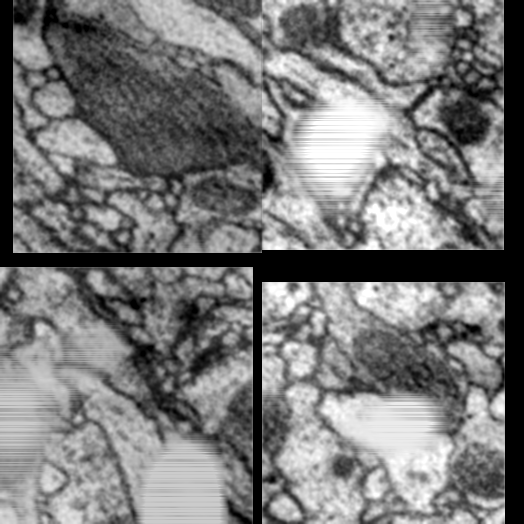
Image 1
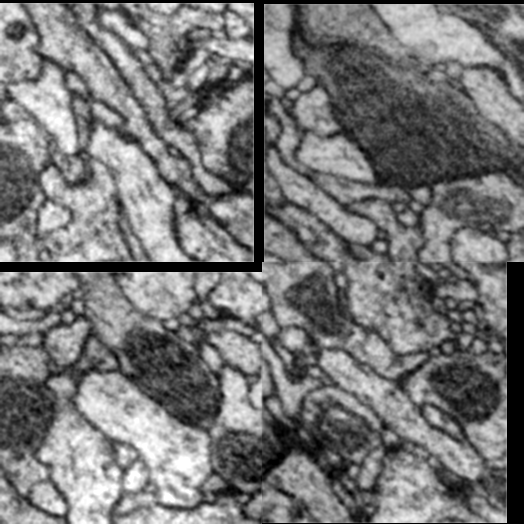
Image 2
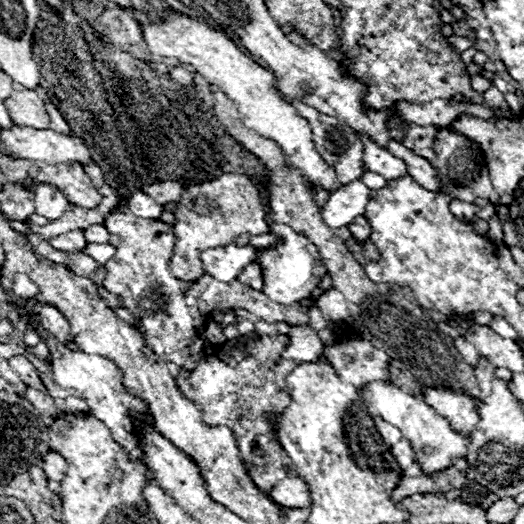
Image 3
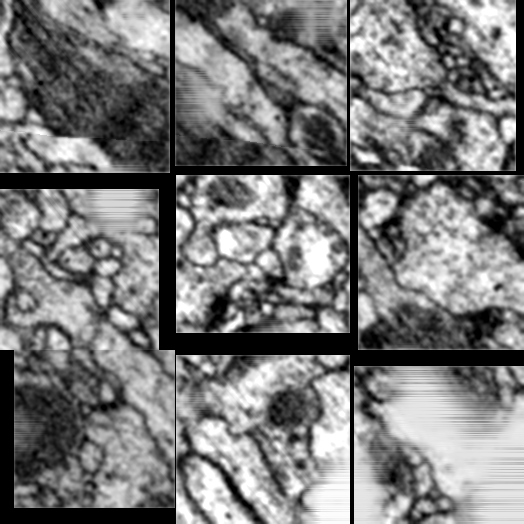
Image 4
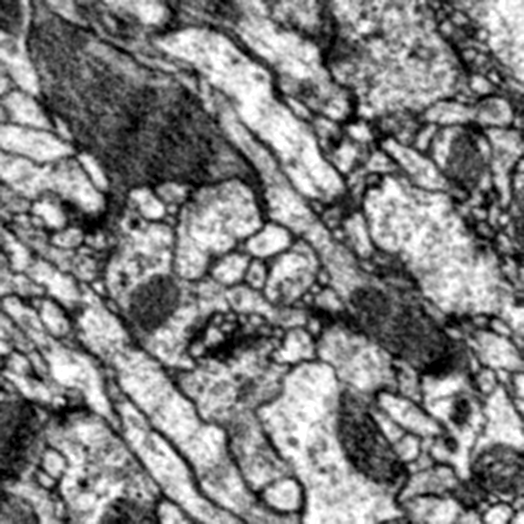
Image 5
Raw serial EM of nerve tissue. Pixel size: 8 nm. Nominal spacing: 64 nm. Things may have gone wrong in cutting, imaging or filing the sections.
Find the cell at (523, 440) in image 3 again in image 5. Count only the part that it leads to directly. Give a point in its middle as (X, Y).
(504, 463)

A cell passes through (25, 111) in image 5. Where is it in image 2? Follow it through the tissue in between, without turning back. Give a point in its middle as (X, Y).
(312, 111)

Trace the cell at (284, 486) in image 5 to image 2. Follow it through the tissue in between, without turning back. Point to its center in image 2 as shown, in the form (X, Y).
(44, 497)

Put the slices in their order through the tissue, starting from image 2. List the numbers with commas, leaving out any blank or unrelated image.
2, 1, 4, 3, 5

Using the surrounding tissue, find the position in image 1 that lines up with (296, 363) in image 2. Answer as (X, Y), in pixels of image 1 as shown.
(292, 90)

